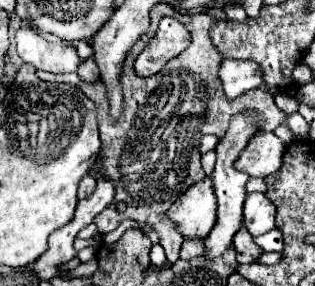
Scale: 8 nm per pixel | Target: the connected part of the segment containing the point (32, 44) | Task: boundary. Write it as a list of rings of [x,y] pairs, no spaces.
[[[30,26],[18,28],[16,48],[24,62],[32,64],[36,70],[46,70],[52,74],[76,72],[82,62],[74,46],[48,42]]]

